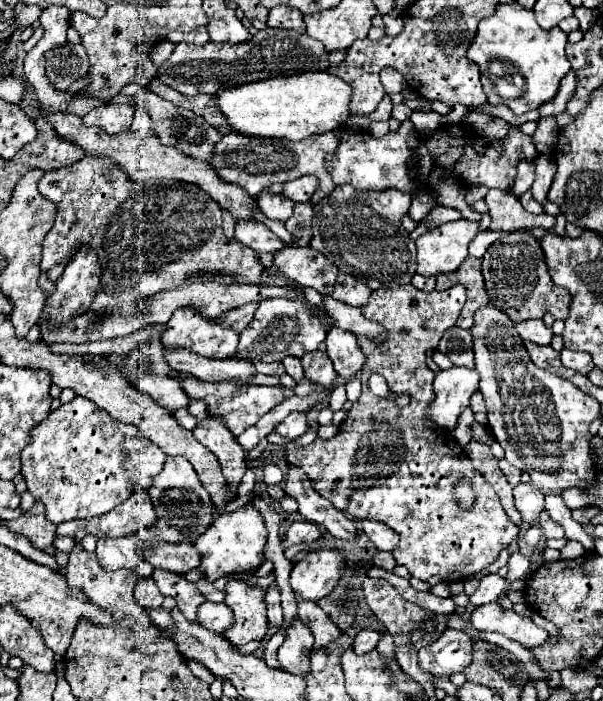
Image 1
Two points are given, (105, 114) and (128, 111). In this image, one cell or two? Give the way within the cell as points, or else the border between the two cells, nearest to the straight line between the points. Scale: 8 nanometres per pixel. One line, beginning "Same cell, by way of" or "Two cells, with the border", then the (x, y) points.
Same cell, by way of (118, 120)

